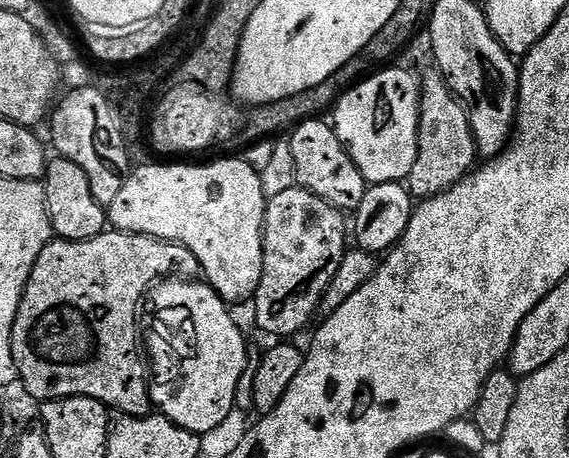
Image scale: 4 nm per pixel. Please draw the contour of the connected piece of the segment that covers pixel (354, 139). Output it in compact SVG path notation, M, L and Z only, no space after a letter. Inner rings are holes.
M383 67L370 75L364 76L360 85L352 84L336 100L333 106L333 124L337 139L345 147L349 159L357 163L357 171L366 179L368 186L381 183L406 182L409 171L413 171L413 163L417 163L417 147L419 146L419 102L421 100L421 81L407 69L391 69Z

